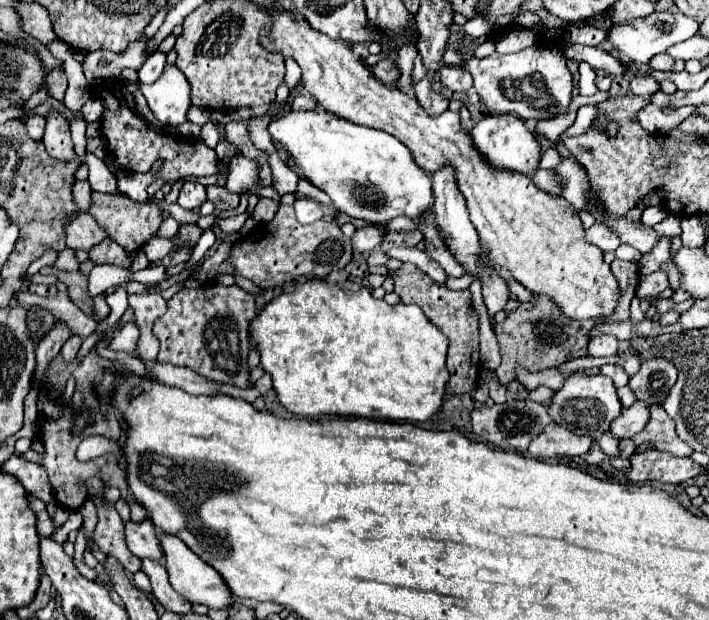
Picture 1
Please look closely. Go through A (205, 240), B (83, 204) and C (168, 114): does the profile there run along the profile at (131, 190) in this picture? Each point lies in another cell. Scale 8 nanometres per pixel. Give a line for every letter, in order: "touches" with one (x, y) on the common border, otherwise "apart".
A: apart
B: apart
C: apart

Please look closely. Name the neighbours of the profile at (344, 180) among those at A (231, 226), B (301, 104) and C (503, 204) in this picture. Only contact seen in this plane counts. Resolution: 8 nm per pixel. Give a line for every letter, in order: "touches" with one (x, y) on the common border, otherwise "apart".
A: apart
B: touches (305, 110)
C: touches (379, 130)

